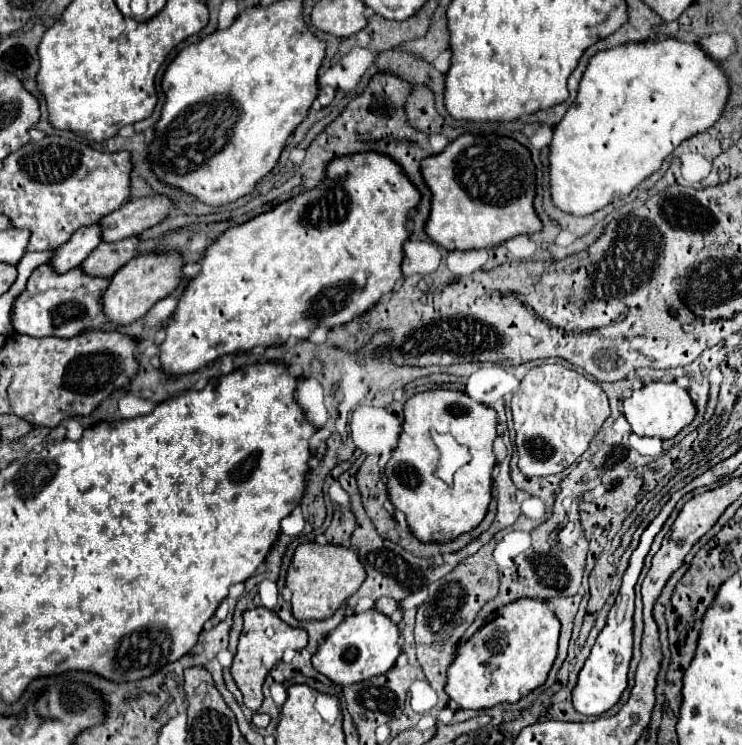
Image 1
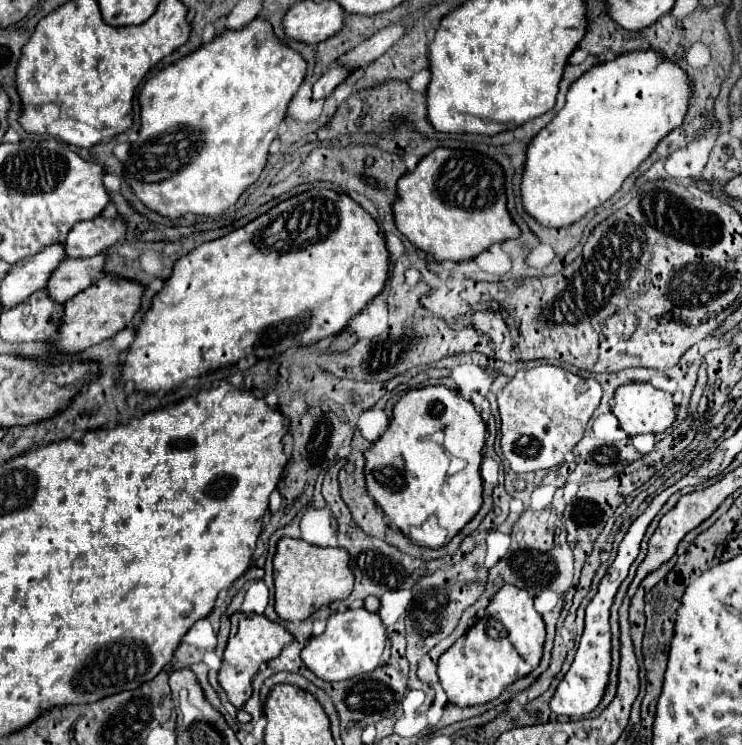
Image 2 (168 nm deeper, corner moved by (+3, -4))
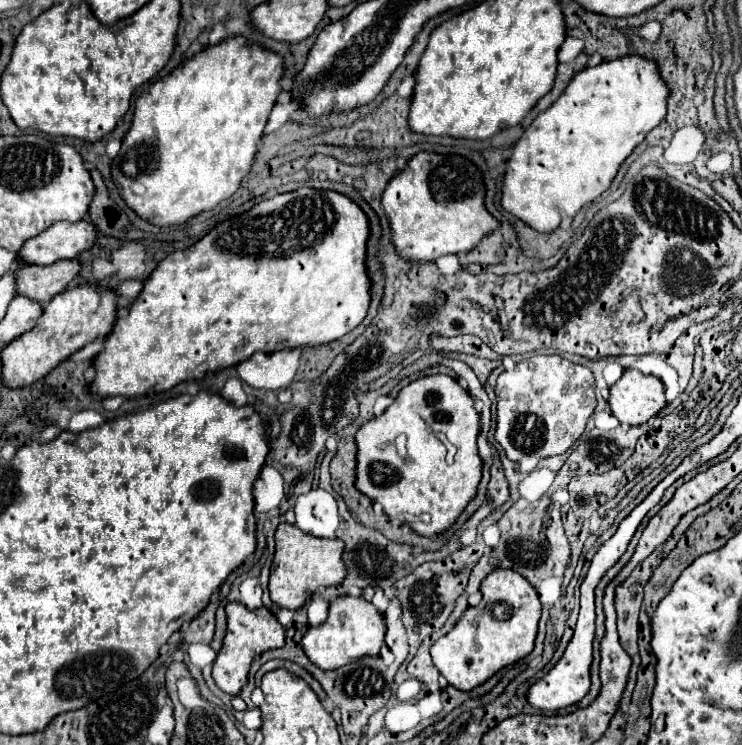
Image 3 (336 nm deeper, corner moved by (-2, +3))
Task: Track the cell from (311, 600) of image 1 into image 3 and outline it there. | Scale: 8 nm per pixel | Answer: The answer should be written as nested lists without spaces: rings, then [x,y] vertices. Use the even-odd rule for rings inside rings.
[[[280,524],[276,528],[276,554],[270,572],[270,598],[280,608],[298,610],[302,608],[320,588],[340,586],[348,576],[342,560],[344,542],[338,538],[314,538],[292,524]]]

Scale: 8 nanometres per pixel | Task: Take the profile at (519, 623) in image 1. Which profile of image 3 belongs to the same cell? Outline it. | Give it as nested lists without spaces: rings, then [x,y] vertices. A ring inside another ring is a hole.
[[[496,570],[482,582],[482,604],[470,606],[458,624],[434,642],[430,654],[450,686],[470,692],[502,668],[520,662],[534,650],[542,604],[538,592],[524,576],[512,570]]]

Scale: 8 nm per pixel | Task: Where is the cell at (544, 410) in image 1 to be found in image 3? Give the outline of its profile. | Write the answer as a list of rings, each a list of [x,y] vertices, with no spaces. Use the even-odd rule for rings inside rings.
[[[558,354],[532,356],[516,364],[514,370],[502,372],[496,384],[496,440],[506,456],[520,462],[522,456],[548,458],[562,454],[582,436],[588,418],[596,408],[594,374]]]

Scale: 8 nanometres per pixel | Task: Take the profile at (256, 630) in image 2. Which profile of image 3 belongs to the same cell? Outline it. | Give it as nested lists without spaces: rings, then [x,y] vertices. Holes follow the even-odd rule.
[[[228,604],[226,616],[228,616],[228,632],[226,632],[226,638],[224,638],[224,646],[218,652],[218,658],[214,662],[212,676],[214,676],[220,690],[228,692],[230,696],[238,696],[242,686],[248,680],[252,660],[266,650],[282,648],[284,640],[286,640],[286,628],[264,606],[250,610],[244,604]]]

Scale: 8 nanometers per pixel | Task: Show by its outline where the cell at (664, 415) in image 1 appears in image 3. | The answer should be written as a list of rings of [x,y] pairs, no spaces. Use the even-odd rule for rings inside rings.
[[[624,370],[622,378],[610,388],[608,406],[610,406],[612,414],[622,424],[640,426],[640,424],[646,424],[650,418],[654,418],[668,404],[664,392],[666,392],[666,388],[664,388],[662,380],[658,380],[656,376],[646,376],[646,374],[638,372],[638,370]]]

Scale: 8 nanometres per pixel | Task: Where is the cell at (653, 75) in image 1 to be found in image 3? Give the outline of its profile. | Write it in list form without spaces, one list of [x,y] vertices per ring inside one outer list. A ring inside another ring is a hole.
[[[628,54],[578,72],[564,94],[540,114],[516,142],[506,164],[502,208],[528,222],[528,226],[538,232],[552,232],[560,226],[562,218],[574,218],[584,204],[590,204],[610,188],[622,162],[646,138],[646,134],[666,118],[668,96],[670,90],[662,80],[654,58]]]

